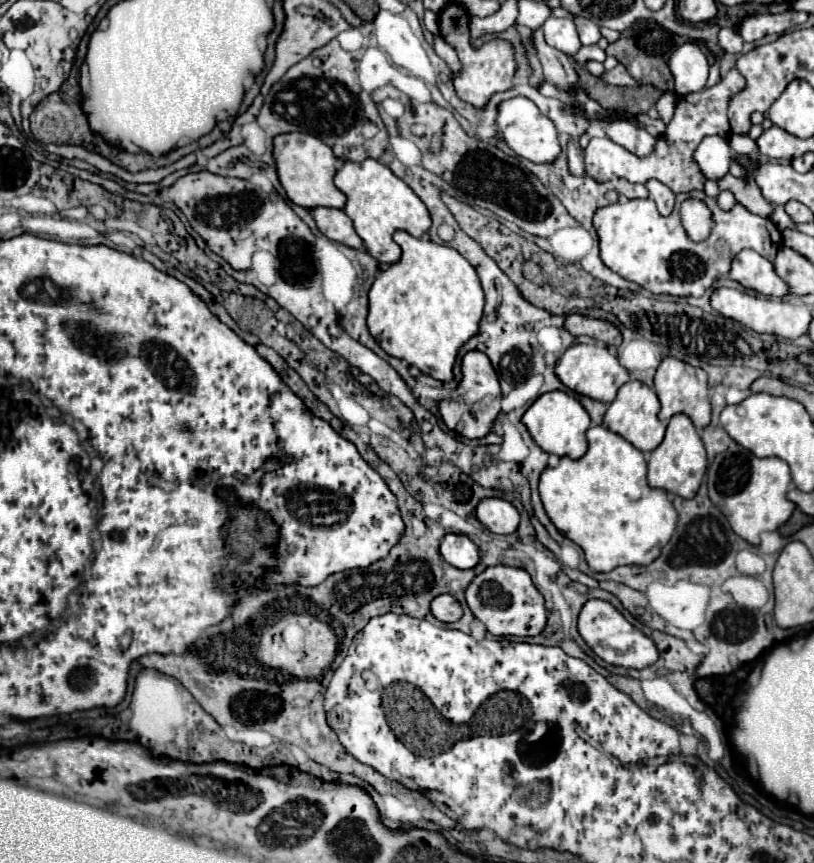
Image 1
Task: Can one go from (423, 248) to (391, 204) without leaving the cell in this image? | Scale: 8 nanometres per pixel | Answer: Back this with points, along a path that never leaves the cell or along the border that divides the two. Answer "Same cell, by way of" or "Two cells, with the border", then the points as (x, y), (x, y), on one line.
Two cells, with the border (389, 265), (396, 263), (401, 258), (401, 248), (393, 239), (393, 235), (398, 230), (406, 231), (413, 237), (427, 237)

